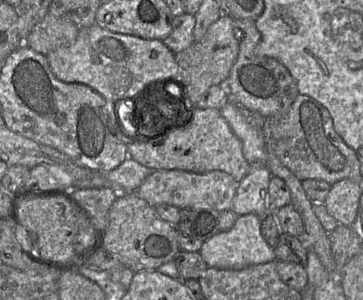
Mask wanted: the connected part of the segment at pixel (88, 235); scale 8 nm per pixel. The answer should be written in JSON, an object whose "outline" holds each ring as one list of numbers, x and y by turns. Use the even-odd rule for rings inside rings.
{"outline":[[23,195,17,204,19,223,36,239,38,255,45,259,67,262,94,242,92,227,80,211,62,196]]}

